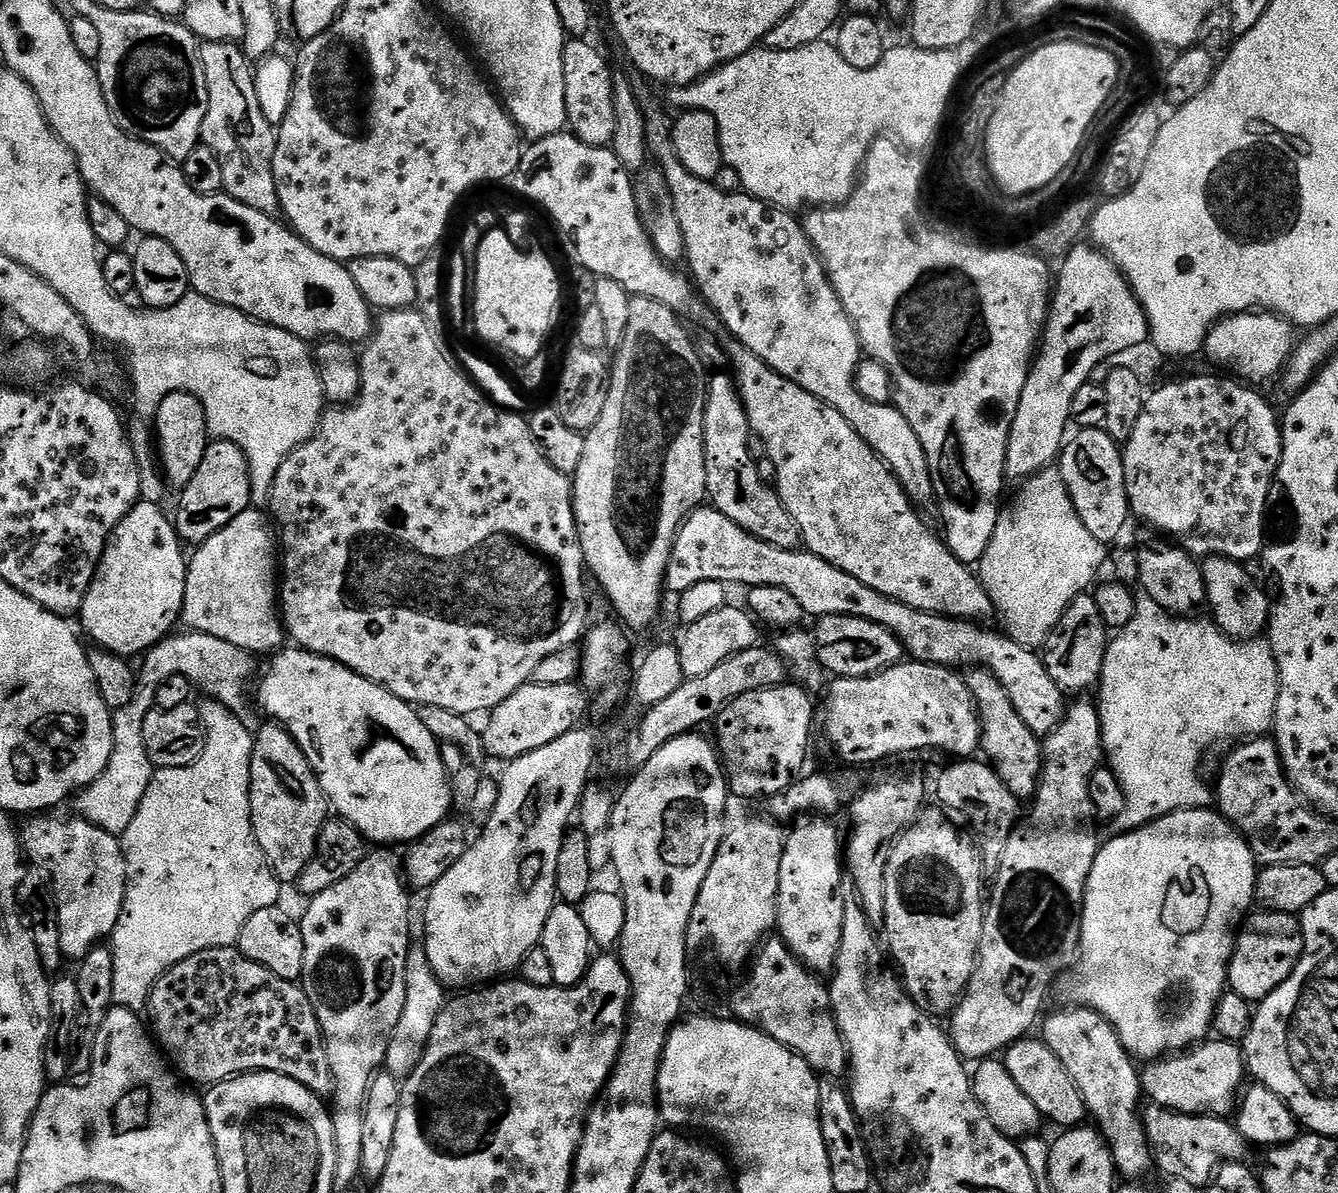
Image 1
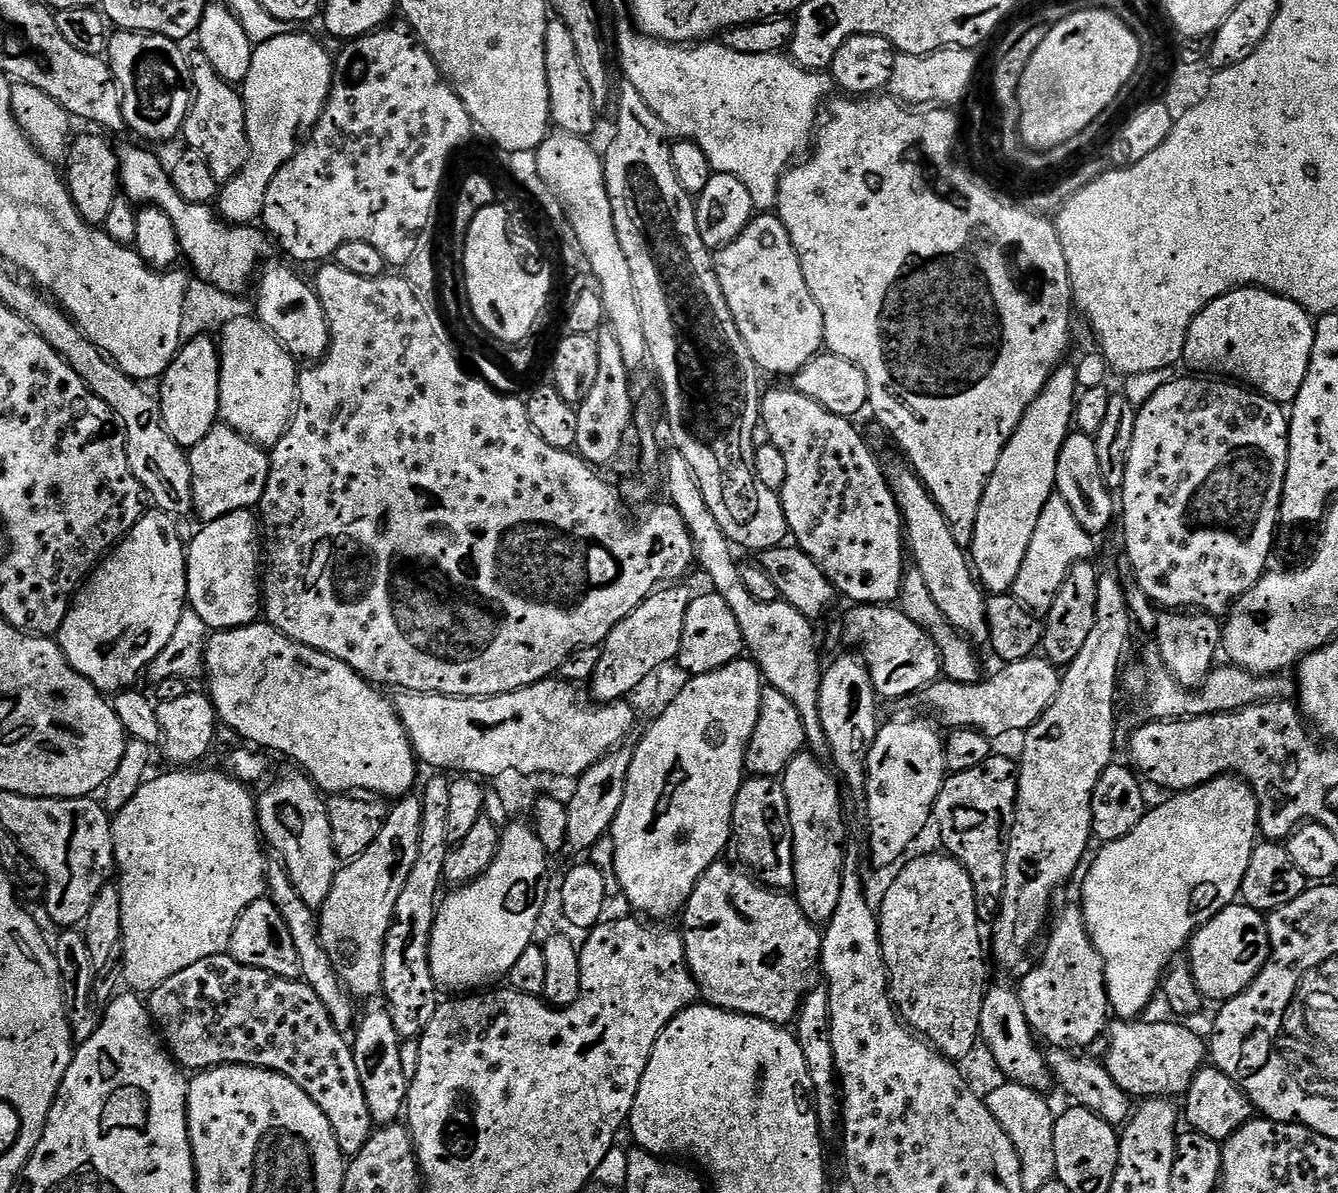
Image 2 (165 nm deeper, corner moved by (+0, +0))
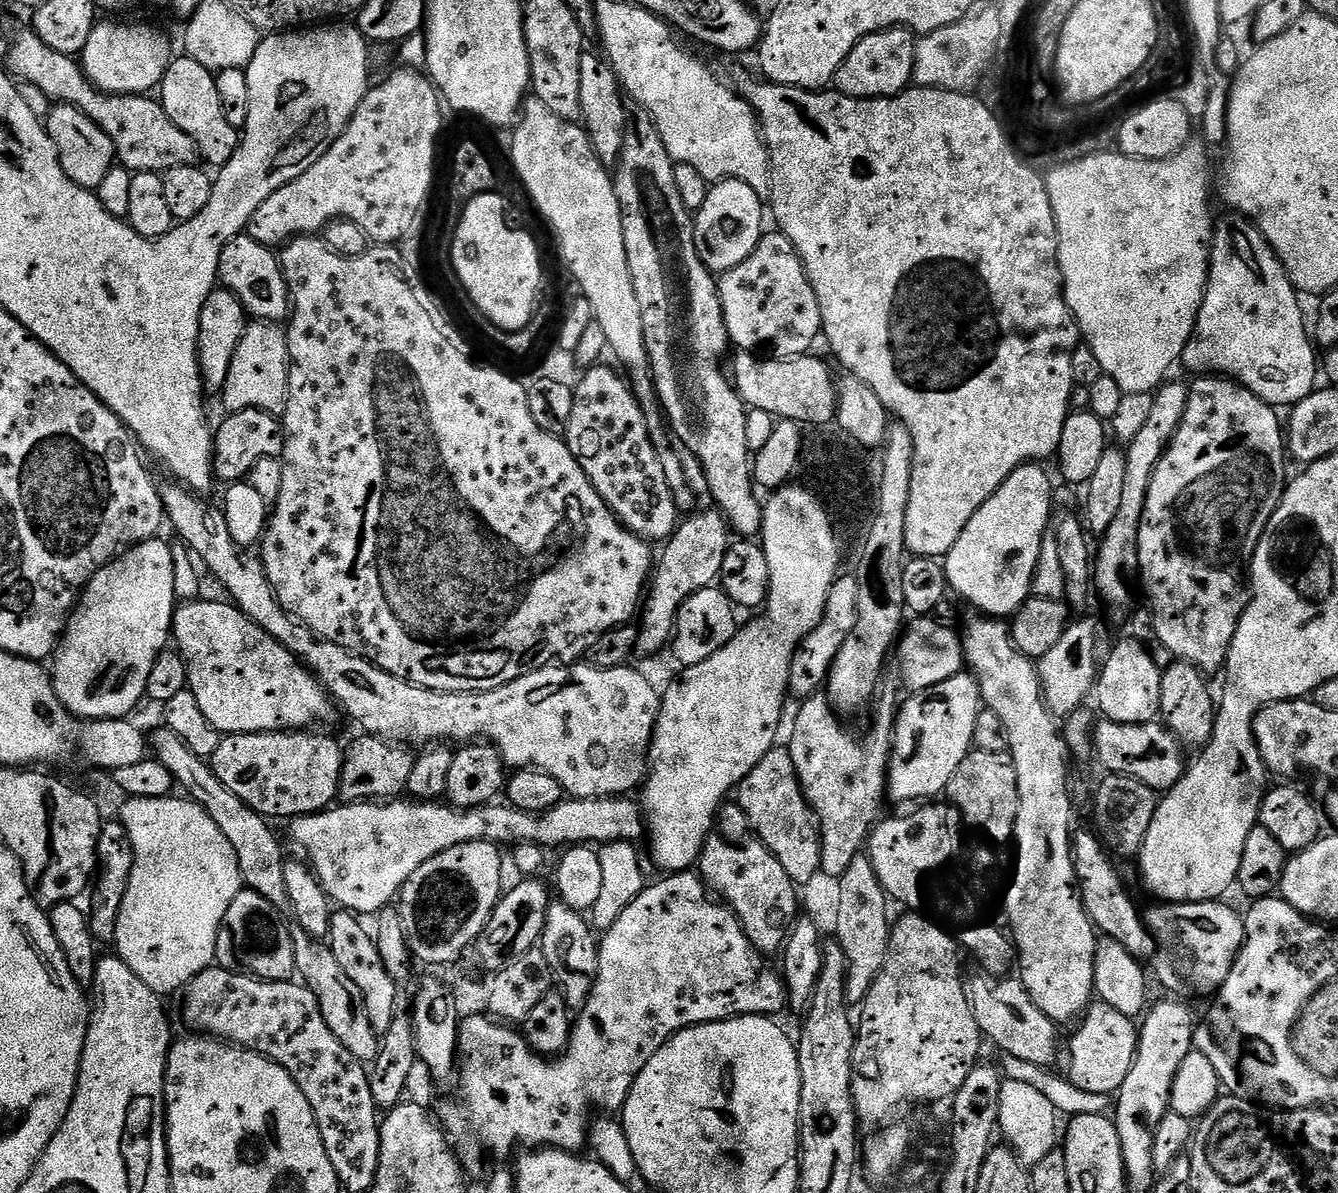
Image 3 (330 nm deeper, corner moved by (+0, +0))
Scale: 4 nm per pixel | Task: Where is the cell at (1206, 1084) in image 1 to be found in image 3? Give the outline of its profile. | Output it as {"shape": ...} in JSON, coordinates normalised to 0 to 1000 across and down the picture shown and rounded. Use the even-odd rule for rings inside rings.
{"shape":[[[819,840],[810,849],[806,861],[801,873],[797,875],[797,902],[807,914],[831,919],[836,915],[839,907],[842,907],[842,900],[845,900],[845,894],[849,886],[852,873],[850,856],[842,850],[836,850],[833,843]]]}

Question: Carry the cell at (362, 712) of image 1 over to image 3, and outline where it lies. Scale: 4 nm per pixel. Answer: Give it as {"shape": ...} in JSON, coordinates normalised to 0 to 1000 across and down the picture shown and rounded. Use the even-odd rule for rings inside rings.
{"shape":[[[147,501],[135,505],[132,516],[129,517],[130,540],[141,559],[141,577],[148,585],[151,598],[157,602],[165,615],[178,614],[214,614],[227,612],[236,609],[238,604],[248,600],[250,587],[244,577],[228,557],[222,553],[220,548],[214,545],[199,528],[196,528],[185,519],[176,506],[164,503]]]}

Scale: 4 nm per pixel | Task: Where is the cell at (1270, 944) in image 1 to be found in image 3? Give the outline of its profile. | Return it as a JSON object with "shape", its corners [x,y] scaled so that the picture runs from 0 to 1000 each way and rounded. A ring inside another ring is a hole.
{"shape":[[[899,754],[898,756],[886,756],[886,758],[877,758],[875,756],[864,756],[862,757],[862,761],[857,764],[857,774],[859,780],[861,780],[861,785],[864,790],[864,800],[862,802],[862,809],[864,808],[864,818],[867,821],[867,825],[871,828],[871,832],[878,833],[882,837],[888,837],[885,835],[903,835],[912,831],[912,828],[916,823],[916,820],[919,816],[919,813],[924,806],[924,801],[927,799],[927,794],[930,792],[930,769],[925,764],[923,764],[919,759],[915,758],[912,754]]]}

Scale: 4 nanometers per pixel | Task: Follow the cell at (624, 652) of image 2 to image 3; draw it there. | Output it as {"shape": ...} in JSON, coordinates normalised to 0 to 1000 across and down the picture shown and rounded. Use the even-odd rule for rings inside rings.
{"shape":[[[537,427],[523,428],[519,428],[515,436],[509,435],[506,438],[505,447],[496,457],[496,464],[494,466],[493,464],[489,476],[489,489],[481,504],[480,516],[477,520],[478,546],[482,551],[496,547],[500,542],[505,528],[505,512],[513,505],[513,501],[523,493],[533,492],[537,487],[540,468],[543,468],[546,455],[546,440]]]}

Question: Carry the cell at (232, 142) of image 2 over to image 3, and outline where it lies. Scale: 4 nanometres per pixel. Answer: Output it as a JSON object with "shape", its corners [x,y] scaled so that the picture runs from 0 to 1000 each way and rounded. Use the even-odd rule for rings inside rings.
{"shape":[[[140,45],[132,46],[126,54],[123,68],[120,70],[118,83],[124,96],[127,96],[127,102],[145,116],[152,133],[153,131],[161,139],[167,139],[176,131],[176,127],[179,125],[180,111],[169,102],[169,92],[166,89],[166,82],[163,82],[161,64],[151,55],[151,52]]]}

